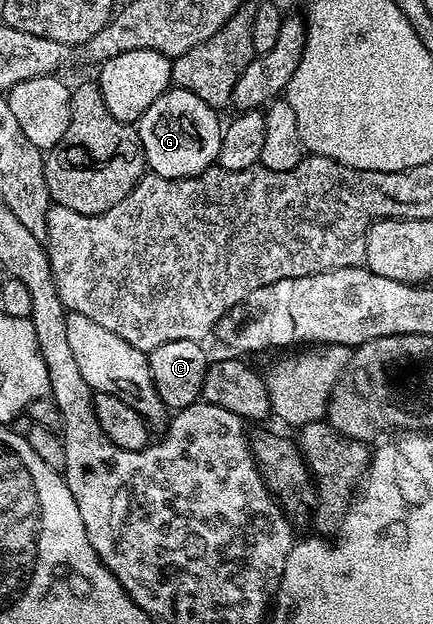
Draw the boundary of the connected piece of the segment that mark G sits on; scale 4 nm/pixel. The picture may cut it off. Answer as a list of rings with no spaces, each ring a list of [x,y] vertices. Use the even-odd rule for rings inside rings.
[[[181,87],[164,91],[159,101],[135,124],[148,170],[159,177],[186,179],[202,175],[208,167],[214,166],[223,130],[222,120],[217,120],[217,115],[218,112],[199,101],[195,93]]]

